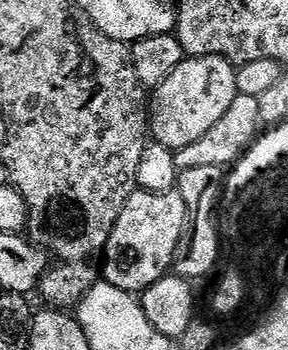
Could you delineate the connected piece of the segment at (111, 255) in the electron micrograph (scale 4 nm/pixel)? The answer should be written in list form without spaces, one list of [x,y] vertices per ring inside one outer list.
[[[137,189],[125,203],[103,251],[104,266],[100,268],[103,281],[135,294],[151,289],[173,269],[187,220],[190,220],[190,215],[179,193],[153,193]]]

